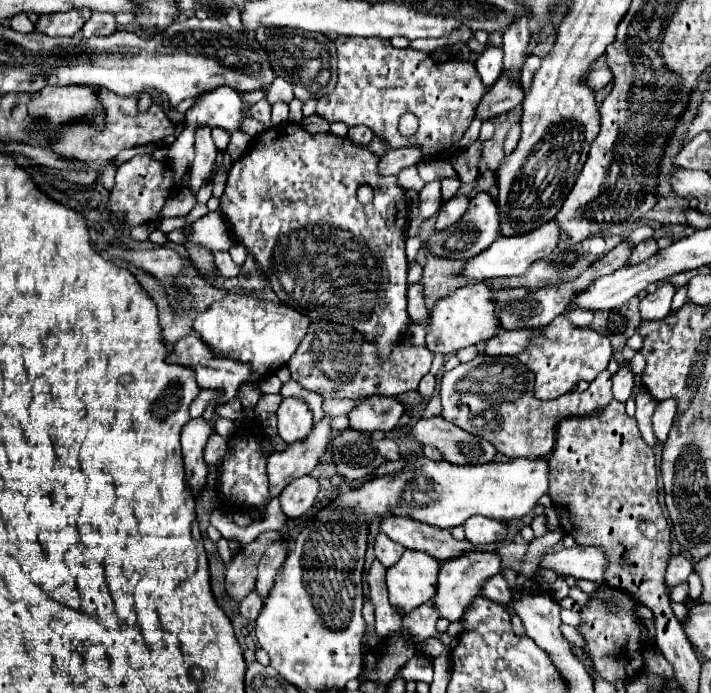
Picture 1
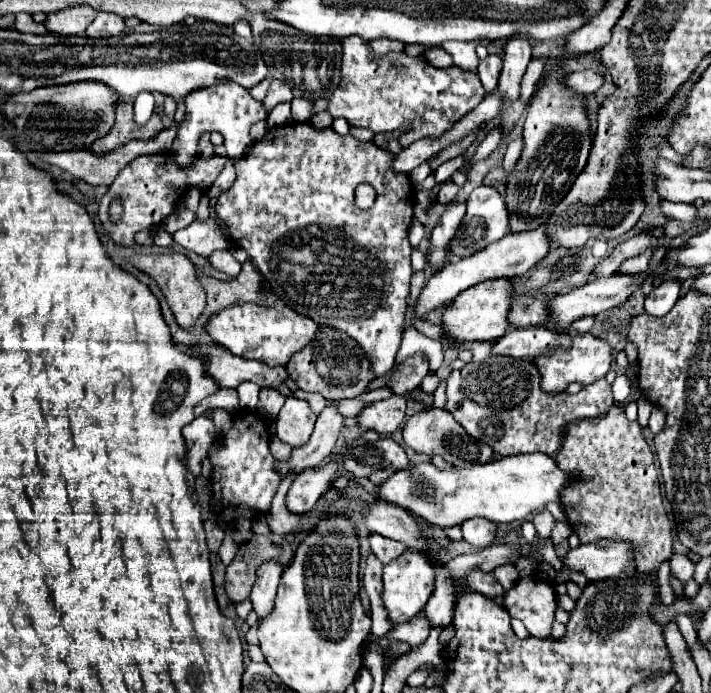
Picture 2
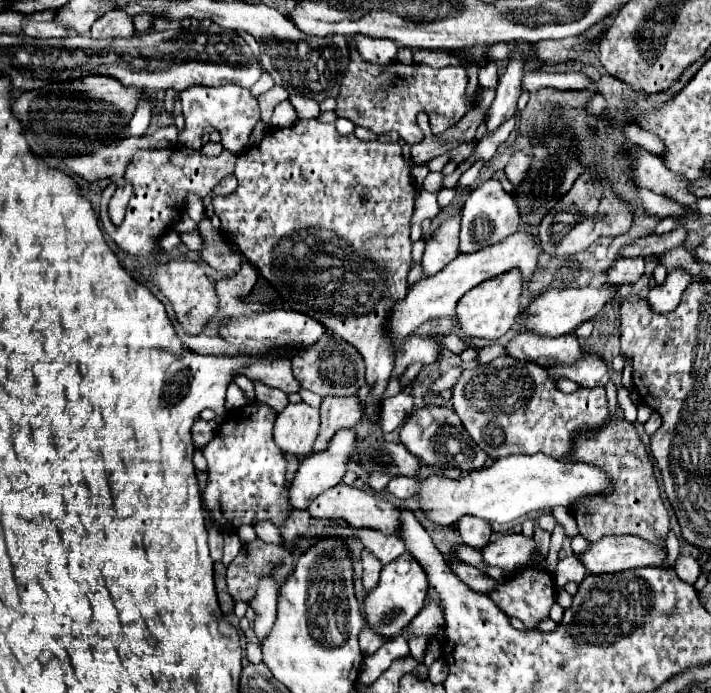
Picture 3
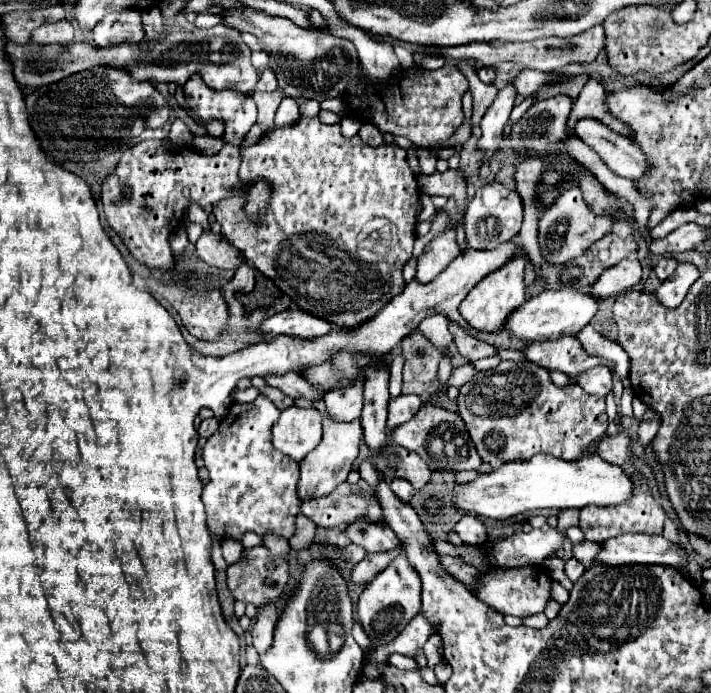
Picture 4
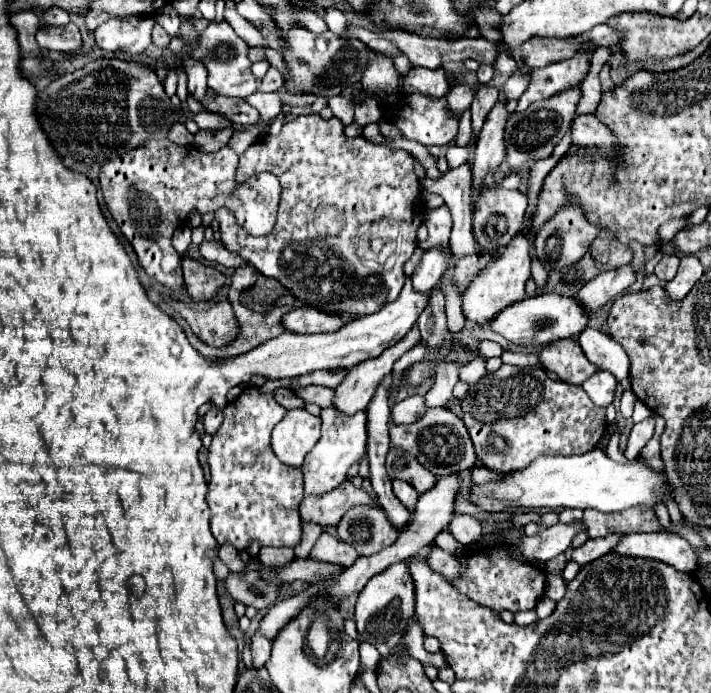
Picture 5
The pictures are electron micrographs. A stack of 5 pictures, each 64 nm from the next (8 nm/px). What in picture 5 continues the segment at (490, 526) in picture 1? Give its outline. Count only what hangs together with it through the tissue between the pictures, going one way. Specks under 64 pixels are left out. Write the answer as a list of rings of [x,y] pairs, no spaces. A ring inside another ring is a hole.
[[[456,516],[452,522],[450,522],[450,532],[454,534],[454,538],[462,544],[474,544],[482,538],[482,526],[476,518],[472,516]]]

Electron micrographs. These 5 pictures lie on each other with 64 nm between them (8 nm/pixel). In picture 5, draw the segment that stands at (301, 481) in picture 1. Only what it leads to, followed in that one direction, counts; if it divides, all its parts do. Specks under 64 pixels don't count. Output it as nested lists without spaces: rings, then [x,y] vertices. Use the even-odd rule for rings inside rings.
[[[322,408],[322,438],[302,464],[304,494],[326,494],[346,480],[348,468],[366,452],[366,412],[346,416],[336,408]]]

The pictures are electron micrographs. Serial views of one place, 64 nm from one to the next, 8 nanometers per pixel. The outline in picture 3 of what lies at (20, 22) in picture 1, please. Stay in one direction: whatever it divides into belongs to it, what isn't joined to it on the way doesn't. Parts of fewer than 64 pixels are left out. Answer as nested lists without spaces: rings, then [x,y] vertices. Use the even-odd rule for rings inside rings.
[[[24,18],[24,22],[22,22],[22,30],[24,30],[24,34],[34,36],[34,38],[64,38],[68,34],[68,30],[62,28],[60,24],[32,22],[28,18]]]

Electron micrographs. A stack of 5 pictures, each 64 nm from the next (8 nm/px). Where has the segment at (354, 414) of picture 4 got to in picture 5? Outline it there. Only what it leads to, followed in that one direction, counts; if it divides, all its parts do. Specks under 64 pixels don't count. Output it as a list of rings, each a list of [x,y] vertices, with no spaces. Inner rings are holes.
[[[414,326],[406,338],[402,338],[398,344],[384,350],[378,358],[364,360],[350,368],[348,376],[340,386],[334,388],[334,408],[338,408],[342,414],[354,416],[356,412],[364,410],[376,390],[376,386],[392,372],[392,364],[410,348],[414,348],[420,340],[418,326]]]

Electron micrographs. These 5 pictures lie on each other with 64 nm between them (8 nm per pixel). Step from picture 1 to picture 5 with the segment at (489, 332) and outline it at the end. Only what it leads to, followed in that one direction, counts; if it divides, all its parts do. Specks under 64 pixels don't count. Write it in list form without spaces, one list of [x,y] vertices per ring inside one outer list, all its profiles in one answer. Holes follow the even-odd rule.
[[[514,236],[514,240],[502,248],[494,260],[488,262],[488,266],[474,278],[466,294],[462,296],[462,314],[476,322],[476,324],[488,324],[502,312],[502,308],[508,308],[510,304],[516,304],[518,300],[524,300],[524,284],[530,278],[530,240],[524,236]]]

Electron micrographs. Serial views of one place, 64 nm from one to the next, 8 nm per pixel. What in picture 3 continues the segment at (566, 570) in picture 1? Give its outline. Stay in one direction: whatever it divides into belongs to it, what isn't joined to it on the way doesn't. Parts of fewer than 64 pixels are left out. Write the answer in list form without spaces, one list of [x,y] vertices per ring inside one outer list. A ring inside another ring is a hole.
[[[606,536],[588,544],[576,558],[584,564],[588,574],[598,576],[640,566],[660,566],[666,560],[666,552],[638,536]]]

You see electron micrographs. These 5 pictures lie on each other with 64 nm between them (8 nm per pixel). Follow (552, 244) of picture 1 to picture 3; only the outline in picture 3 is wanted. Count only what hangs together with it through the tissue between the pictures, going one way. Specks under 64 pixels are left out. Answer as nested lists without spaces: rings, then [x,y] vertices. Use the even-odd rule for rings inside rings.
[[[520,230],[512,236],[508,236],[506,240],[490,246],[490,248],[482,248],[478,252],[472,254],[462,254],[456,256],[446,268],[442,268],[438,274],[420,280],[418,284],[408,288],[408,294],[404,300],[400,300],[394,306],[392,316],[388,318],[388,328],[390,328],[390,336],[394,340],[402,340],[406,336],[410,336],[422,322],[436,318],[436,316],[446,316],[450,320],[456,322],[456,302],[474,286],[482,284],[484,280],[490,280],[509,270],[520,270],[524,278],[532,276],[538,264],[538,256],[542,254],[542,244],[538,240],[538,232],[528,232],[528,230]]]

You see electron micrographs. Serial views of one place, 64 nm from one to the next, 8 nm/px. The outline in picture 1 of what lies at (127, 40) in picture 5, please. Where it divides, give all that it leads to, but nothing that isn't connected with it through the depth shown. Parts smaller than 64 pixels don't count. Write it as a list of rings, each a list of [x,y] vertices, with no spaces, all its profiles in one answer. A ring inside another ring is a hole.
[[[92,12],[92,16],[82,26],[82,36],[84,38],[108,36],[112,32],[116,32],[116,20],[114,20],[112,14],[104,14],[104,12]]]

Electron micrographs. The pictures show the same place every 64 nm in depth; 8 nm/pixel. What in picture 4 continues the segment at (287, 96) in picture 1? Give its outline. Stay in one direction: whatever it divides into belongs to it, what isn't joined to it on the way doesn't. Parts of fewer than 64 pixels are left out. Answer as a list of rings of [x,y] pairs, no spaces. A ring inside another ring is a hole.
[[[278,88],[274,92],[254,92],[252,96],[254,96],[256,106],[258,106],[258,124],[262,126],[264,132],[270,132],[274,128],[274,114],[276,114],[284,94]]]

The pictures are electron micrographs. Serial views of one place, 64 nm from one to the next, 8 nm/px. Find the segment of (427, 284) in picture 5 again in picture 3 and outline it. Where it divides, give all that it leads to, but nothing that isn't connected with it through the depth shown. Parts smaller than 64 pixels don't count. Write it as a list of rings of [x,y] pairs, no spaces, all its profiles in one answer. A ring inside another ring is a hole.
[[[460,214],[446,218],[440,228],[428,238],[426,252],[422,258],[424,276],[434,276],[440,272],[454,256],[458,256],[458,232],[460,232]]]

